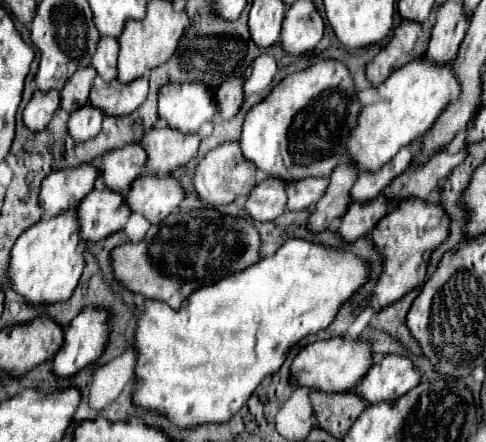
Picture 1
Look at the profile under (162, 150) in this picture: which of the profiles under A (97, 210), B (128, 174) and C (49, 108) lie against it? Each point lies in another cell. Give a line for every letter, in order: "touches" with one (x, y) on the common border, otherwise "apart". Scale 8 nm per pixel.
A: apart
B: touches (144, 155)
C: apart

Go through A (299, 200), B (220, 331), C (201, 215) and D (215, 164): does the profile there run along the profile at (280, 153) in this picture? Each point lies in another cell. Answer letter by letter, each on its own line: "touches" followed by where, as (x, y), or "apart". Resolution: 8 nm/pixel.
A: touches (308, 177)
B: apart
C: apart
D: touches (247, 159)

